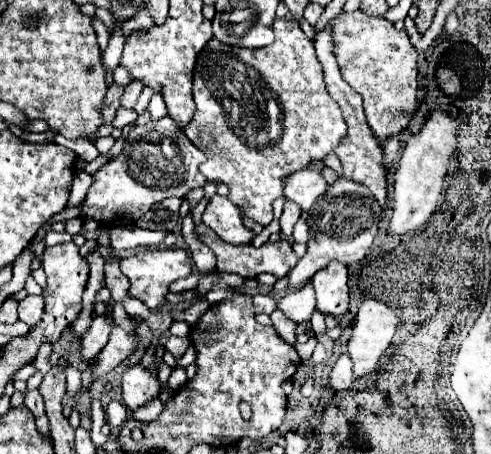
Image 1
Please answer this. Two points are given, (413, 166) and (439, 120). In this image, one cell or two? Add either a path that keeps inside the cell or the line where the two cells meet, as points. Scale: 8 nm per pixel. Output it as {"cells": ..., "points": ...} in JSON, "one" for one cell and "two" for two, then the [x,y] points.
{"cells":"one","points":[[429,140]]}

